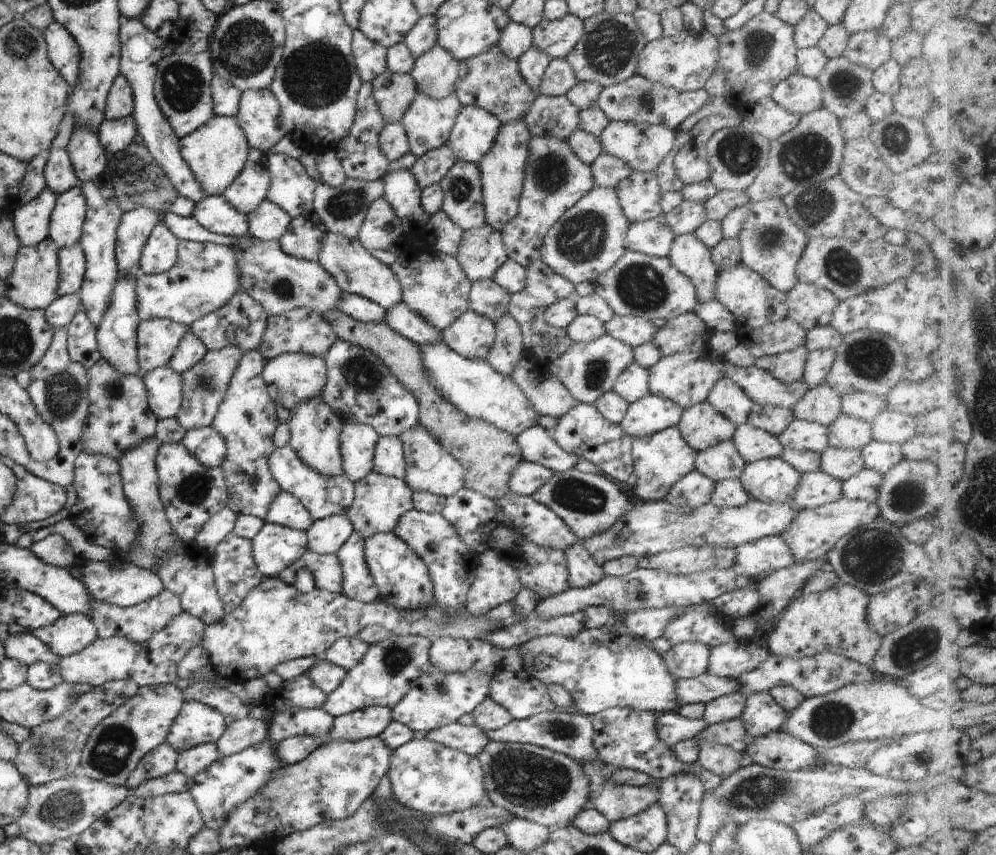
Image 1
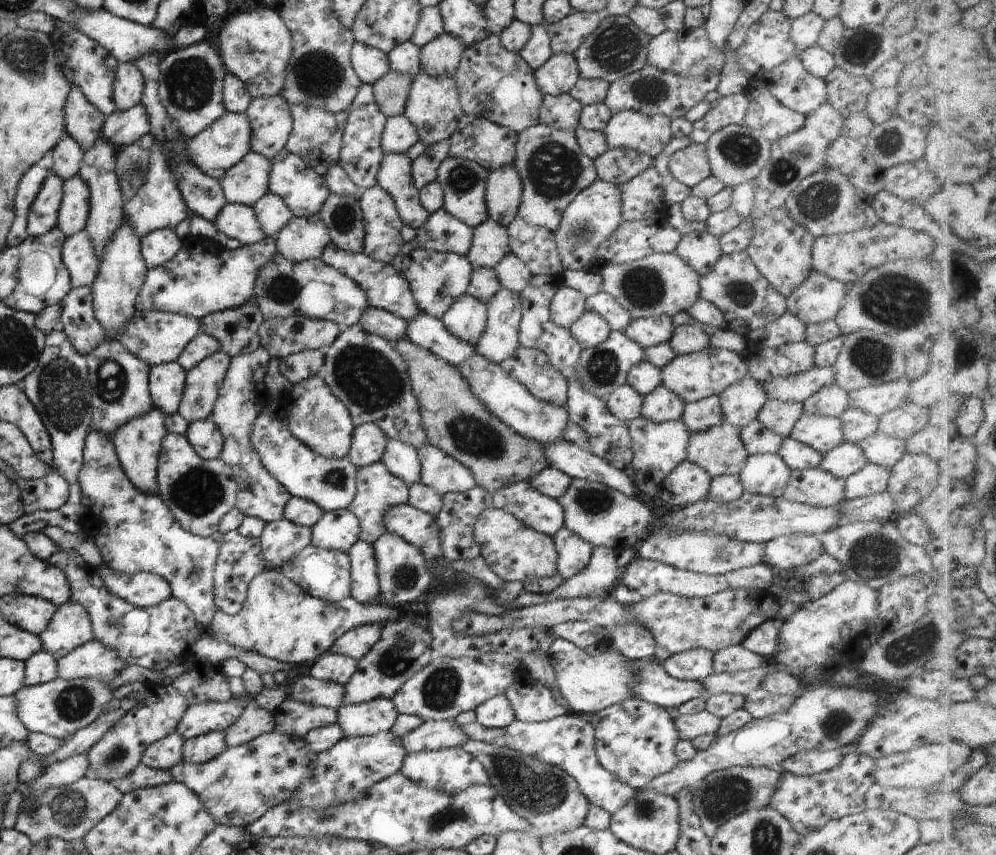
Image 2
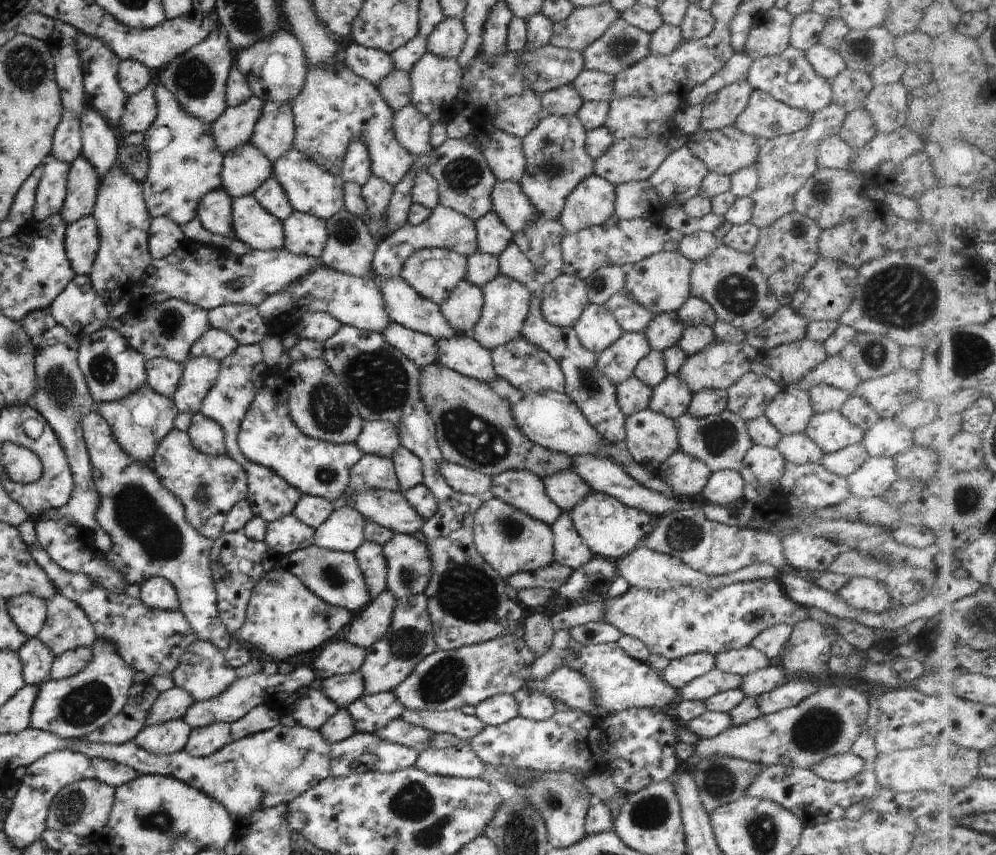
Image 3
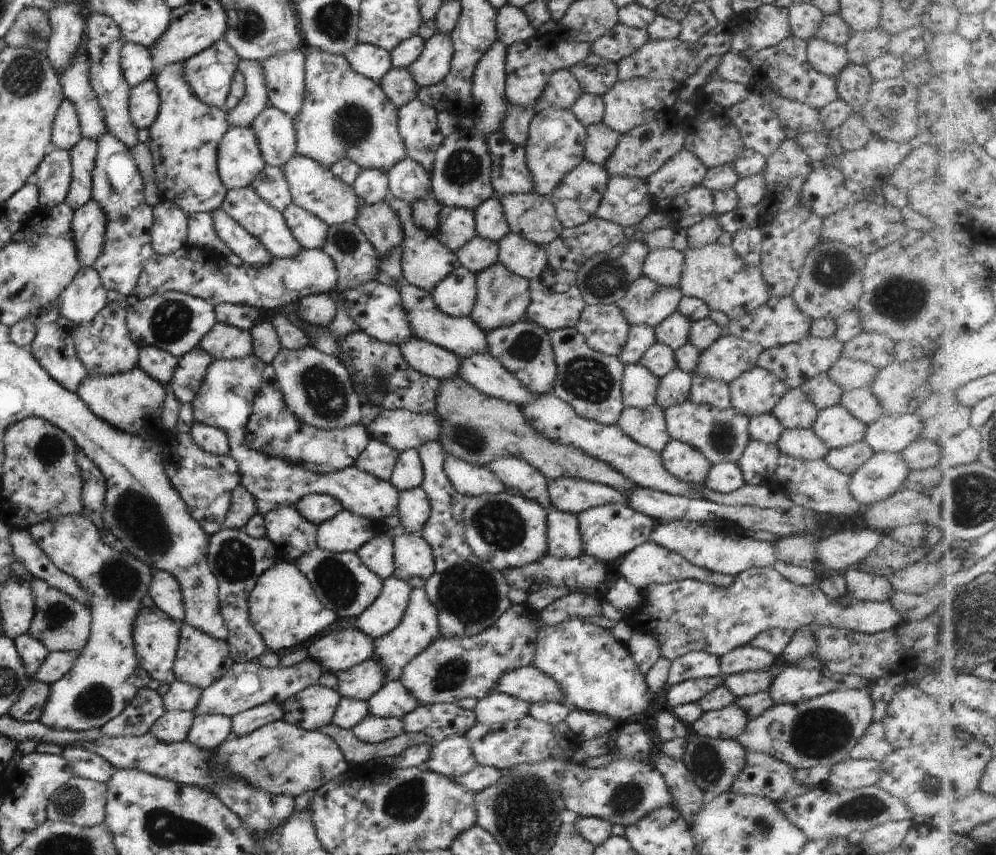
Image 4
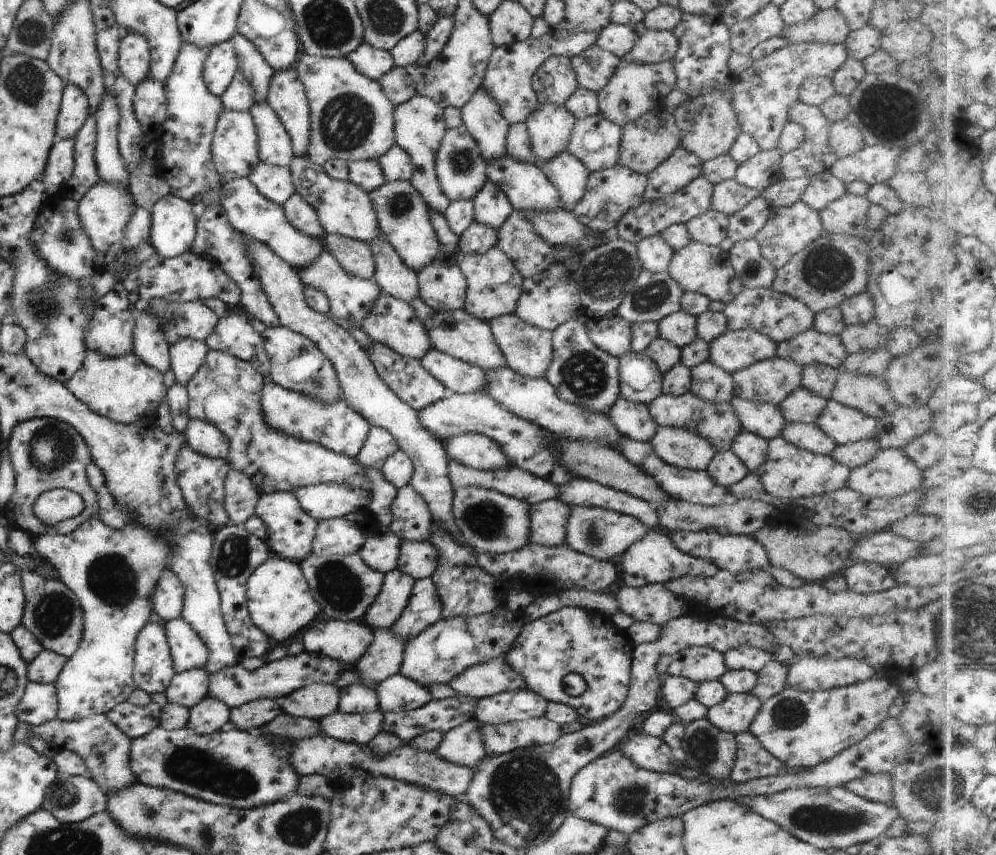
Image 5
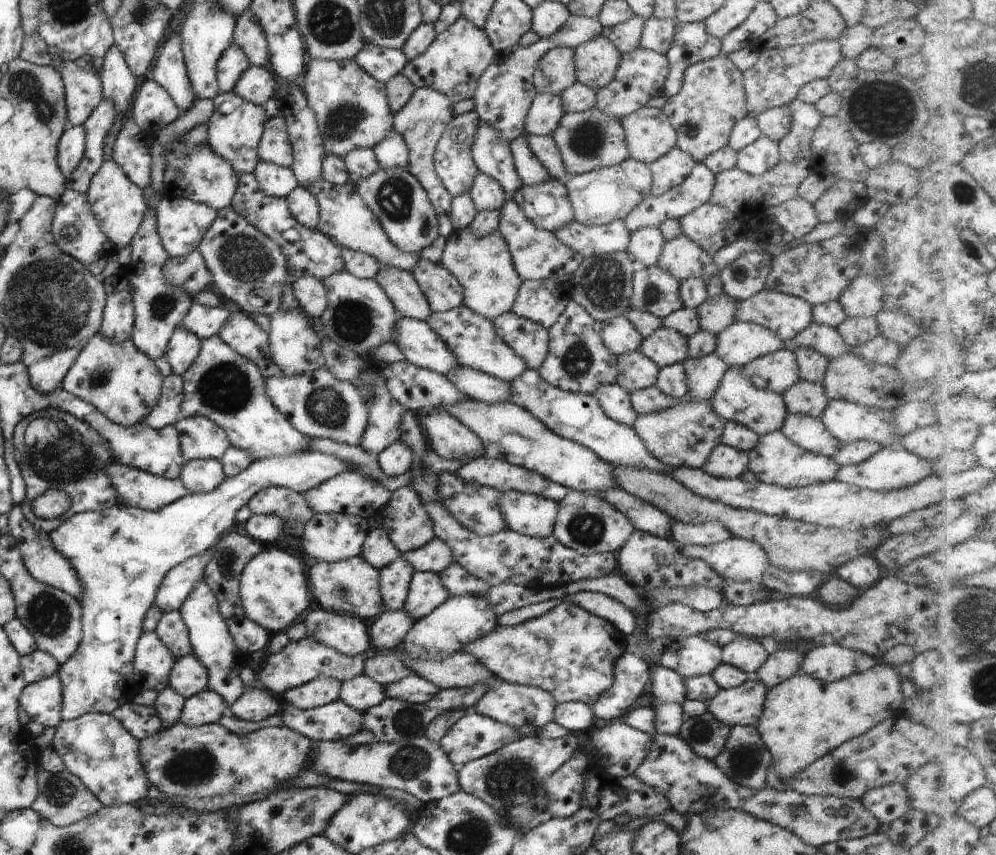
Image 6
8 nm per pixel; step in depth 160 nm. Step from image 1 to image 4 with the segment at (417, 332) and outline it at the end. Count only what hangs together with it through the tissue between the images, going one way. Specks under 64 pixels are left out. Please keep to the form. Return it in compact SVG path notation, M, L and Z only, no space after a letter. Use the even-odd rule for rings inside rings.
M477 352L466 357L459 356L458 376L475 390L516 407L520 407L533 396L489 353Z

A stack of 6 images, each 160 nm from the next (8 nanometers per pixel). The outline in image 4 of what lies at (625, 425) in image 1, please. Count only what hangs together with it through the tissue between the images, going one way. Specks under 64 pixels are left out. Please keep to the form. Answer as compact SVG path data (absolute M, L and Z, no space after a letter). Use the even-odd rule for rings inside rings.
M673 367L663 378L659 379L654 404L666 409L687 401L691 382L690 375L690 373Z

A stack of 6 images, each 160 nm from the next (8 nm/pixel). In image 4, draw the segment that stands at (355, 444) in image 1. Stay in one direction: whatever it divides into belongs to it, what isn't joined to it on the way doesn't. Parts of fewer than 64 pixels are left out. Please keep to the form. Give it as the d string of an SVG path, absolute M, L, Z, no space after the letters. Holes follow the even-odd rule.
M381 409L363 428L370 439L386 444L397 452L415 449L427 441L437 441L439 436L438 418L434 412L416 415L403 409Z

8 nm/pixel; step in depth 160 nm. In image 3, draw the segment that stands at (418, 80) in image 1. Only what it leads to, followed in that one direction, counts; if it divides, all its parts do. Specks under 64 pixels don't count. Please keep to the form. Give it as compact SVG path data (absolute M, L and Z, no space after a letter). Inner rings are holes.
M444 18L426 36L426 52L442 59L456 60L466 37L459 19Z

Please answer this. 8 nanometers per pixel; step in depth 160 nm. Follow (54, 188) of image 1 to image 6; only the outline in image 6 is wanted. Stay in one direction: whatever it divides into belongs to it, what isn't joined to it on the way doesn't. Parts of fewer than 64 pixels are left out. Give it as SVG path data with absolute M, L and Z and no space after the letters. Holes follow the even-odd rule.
M59 62L53 67L61 75L64 86L67 127L79 126L87 120L87 117L93 112L93 108L102 99L99 73L91 68L88 62Z

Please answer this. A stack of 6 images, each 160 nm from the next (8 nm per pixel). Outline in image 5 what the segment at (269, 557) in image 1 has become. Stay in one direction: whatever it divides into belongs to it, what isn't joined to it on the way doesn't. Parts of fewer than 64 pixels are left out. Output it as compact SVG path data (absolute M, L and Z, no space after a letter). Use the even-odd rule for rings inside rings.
M269 492L261 494L255 504L254 516L257 516L266 529L266 540L264 544L275 552L279 557L287 557L288 560L301 562L302 558L310 554L311 540L315 535L315 521L309 514L306 514L297 503L297 498L292 492Z

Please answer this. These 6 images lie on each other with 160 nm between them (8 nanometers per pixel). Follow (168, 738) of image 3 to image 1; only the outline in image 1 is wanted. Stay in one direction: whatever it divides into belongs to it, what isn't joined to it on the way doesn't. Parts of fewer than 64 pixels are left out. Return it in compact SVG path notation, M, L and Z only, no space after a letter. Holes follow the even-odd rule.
M167 743L150 750L140 760L139 764L130 772L124 787L134 789L143 781L159 778L175 771L176 756L178 754Z

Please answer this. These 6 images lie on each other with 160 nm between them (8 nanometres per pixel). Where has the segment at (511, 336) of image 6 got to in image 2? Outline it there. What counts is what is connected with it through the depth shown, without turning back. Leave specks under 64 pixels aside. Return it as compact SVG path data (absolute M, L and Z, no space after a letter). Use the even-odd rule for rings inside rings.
M519 345L513 356L497 365L505 374L522 384L536 399L563 407L566 401L566 380L537 349Z

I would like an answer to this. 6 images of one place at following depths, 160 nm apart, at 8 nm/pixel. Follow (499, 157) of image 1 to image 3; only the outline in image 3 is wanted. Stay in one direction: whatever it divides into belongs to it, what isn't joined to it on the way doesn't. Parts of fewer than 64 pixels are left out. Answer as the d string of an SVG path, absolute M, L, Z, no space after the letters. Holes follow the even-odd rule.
M496 180L490 192L491 211L512 232L521 232L535 216L516 182Z

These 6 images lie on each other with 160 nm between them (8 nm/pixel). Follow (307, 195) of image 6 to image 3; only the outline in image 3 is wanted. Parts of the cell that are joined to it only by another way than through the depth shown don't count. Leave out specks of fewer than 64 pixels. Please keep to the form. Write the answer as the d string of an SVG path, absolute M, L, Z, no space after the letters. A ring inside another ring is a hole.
M293 211L282 220L283 248L300 257L321 256L326 243L327 231L324 219Z

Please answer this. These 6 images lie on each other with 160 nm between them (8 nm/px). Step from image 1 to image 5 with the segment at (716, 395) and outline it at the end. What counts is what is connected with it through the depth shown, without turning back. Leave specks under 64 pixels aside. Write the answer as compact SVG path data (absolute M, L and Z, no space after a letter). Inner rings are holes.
M774 356L768 360L755 362L746 368L741 368L737 372L733 372L733 395L743 398L743 400L757 400L757 402L765 402L779 405L793 390L800 387L802 367L795 364L793 360L787 358L777 358Z

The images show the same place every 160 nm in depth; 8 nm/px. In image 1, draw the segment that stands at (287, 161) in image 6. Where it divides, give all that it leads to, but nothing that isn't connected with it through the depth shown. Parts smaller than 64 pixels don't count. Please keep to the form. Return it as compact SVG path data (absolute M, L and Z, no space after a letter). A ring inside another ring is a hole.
M269 89L241 91L234 117L250 148L265 155L284 136L279 107Z

